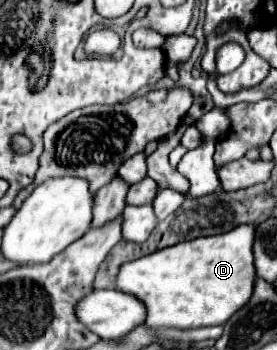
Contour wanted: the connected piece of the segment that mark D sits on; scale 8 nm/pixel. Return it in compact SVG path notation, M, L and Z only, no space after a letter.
M244 224L224 234L162 248L140 260L122 264L116 276L116 288L144 302L144 322L150 328L200 328L224 324L252 296L256 278L252 240L254 226Z

